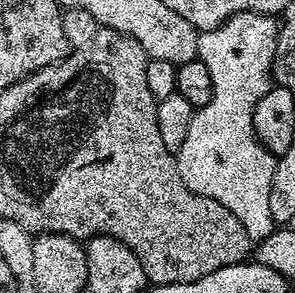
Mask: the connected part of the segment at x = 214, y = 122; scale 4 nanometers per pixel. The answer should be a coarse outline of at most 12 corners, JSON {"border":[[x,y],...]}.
{"border":[[204,52],[212,97],[175,153],[254,242],[277,157],[252,115],[276,52]]}

